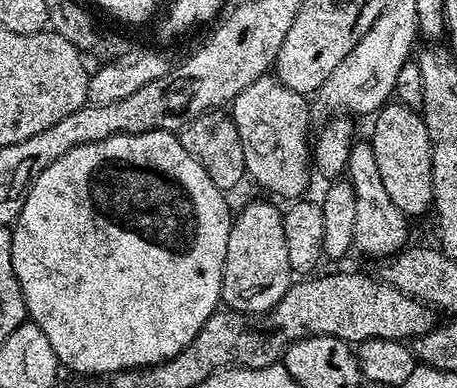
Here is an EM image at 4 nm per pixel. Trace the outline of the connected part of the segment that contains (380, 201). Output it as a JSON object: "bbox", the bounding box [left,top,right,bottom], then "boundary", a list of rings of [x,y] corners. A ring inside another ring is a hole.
{"bbox":[348,141,410,259],"boundary":[[[355,141],[350,150],[348,181],[356,196],[356,228],[354,229],[354,246],[374,258],[389,259],[407,245],[406,237],[410,230],[406,227],[407,215],[392,204],[392,196],[384,189],[384,179],[380,177],[380,164],[376,164],[376,152],[369,141]]]}

